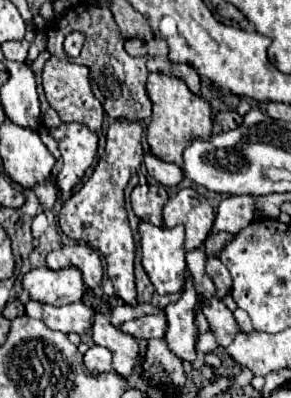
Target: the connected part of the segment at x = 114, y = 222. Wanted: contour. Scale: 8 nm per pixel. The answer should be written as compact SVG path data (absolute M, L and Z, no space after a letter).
M115 121L107 131L107 147L105 155L99 159L93 175L85 185L75 191L61 207L59 227L61 231L75 241L87 241L91 247L99 249L107 259L107 275L113 281L115 293L127 303L137 305L135 277L133 277L133 259L135 259L135 241L129 229L123 193L129 183L129 177L137 171L143 159L141 149L143 129L137 121Z

